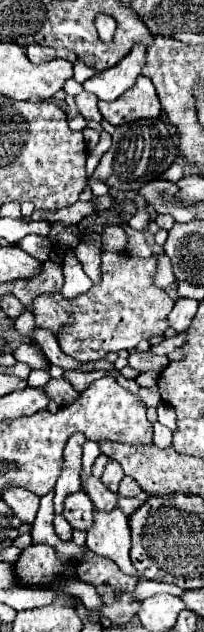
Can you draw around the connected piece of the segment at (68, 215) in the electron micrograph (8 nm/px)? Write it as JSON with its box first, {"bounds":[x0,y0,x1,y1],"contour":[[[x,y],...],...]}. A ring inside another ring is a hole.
{"bounds":[29,202,93,224],"contour":[[[75,202],[75,204],[69,204],[65,208],[59,208],[55,212],[41,212],[41,210],[35,210],[29,218],[31,220],[45,220],[49,224],[77,224],[81,218],[93,214],[91,210],[91,204],[89,202]]]}

